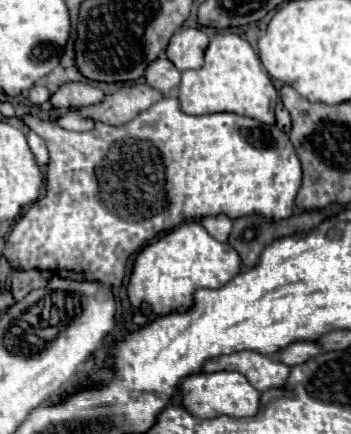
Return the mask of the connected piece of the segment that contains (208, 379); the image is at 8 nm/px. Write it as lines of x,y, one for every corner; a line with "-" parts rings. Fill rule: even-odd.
214,372
214,374
190,374
184,378
180,386
180,394
188,412
198,418
216,418
216,416
230,416
230,418
248,418
256,416
260,408
260,392
240,374
240,372

